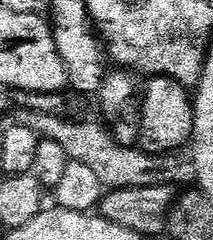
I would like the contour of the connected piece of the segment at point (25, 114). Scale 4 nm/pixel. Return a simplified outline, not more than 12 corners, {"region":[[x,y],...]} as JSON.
{"region":[[20,110],[108,190],[167,186],[172,154],[118,144],[96,122]]}

